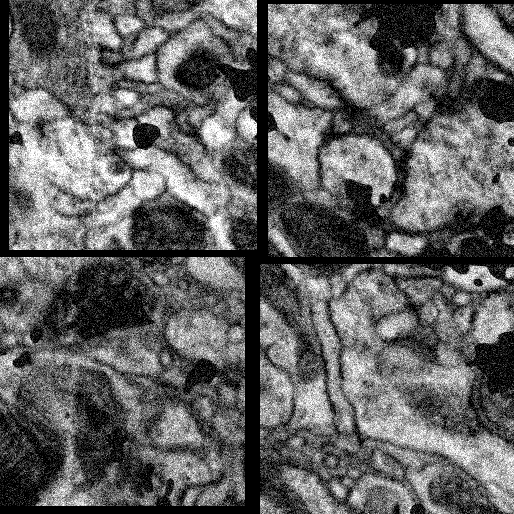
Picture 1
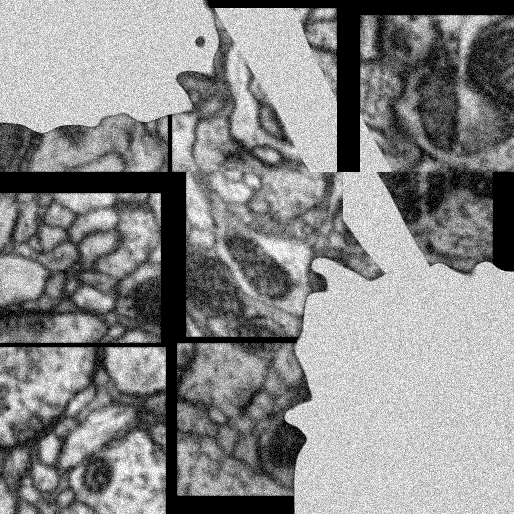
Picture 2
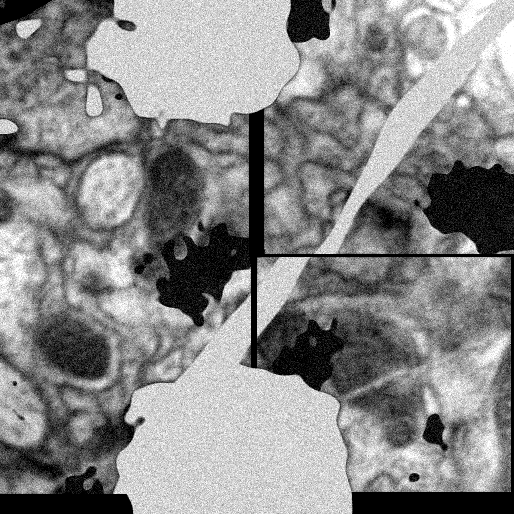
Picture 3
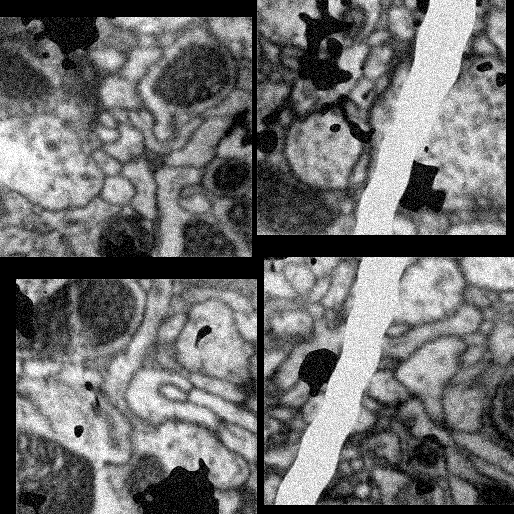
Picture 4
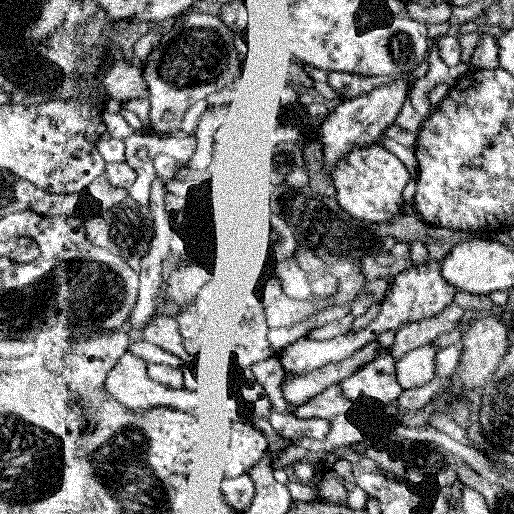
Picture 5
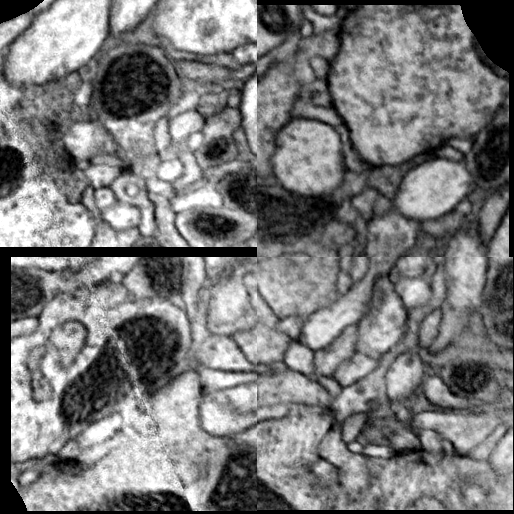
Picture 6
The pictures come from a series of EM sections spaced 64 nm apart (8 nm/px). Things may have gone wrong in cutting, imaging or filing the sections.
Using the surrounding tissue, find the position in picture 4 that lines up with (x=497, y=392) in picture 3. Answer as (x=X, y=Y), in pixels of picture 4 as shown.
(x=37, y=438)

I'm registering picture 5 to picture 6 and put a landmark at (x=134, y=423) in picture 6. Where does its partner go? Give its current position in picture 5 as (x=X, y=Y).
(x=44, y=354)

